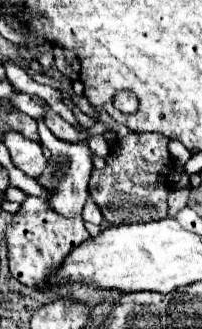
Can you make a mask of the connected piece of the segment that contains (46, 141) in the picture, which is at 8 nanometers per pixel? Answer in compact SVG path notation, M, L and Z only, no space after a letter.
M44 120L37 121L40 143L43 143L49 151L51 151L51 159L47 161L47 167L43 171L43 175L37 177L37 183L51 195L47 199L49 207L53 211L57 211L63 217L77 217L81 215L85 201L87 201L87 183L89 183L89 175L93 169L93 161L89 157L89 147L85 143L65 143L61 139L57 139L47 127Z

